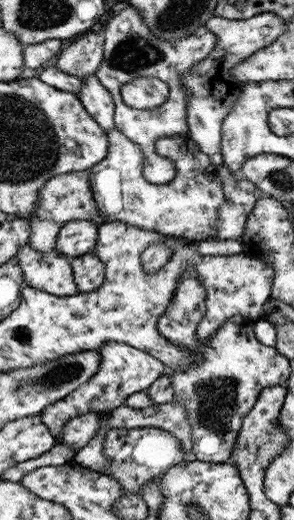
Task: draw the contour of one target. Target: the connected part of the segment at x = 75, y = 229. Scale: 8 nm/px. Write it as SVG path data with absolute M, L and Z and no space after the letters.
M77 219L65 224L60 230L56 250L65 255L77 256L97 251L99 242L99 225L93 221Z

